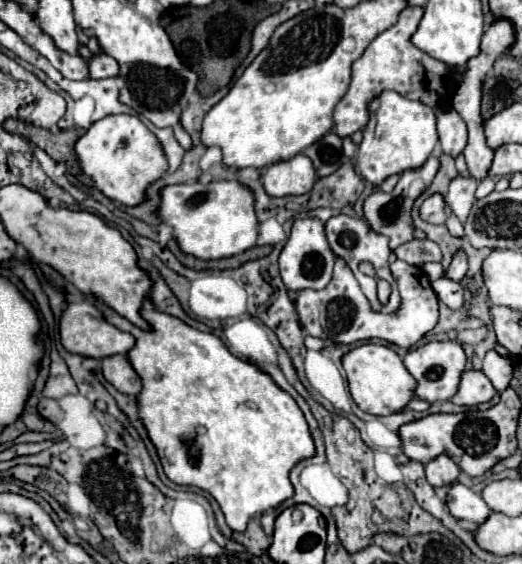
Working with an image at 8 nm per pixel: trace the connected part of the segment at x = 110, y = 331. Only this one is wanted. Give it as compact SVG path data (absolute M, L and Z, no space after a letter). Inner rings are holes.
M90 301L68 303L68 307L62 311L60 317L60 341L64 349L70 353L84 355L84 357L98 357L98 359L116 353L126 353L130 347L134 347L134 337L110 325Z

